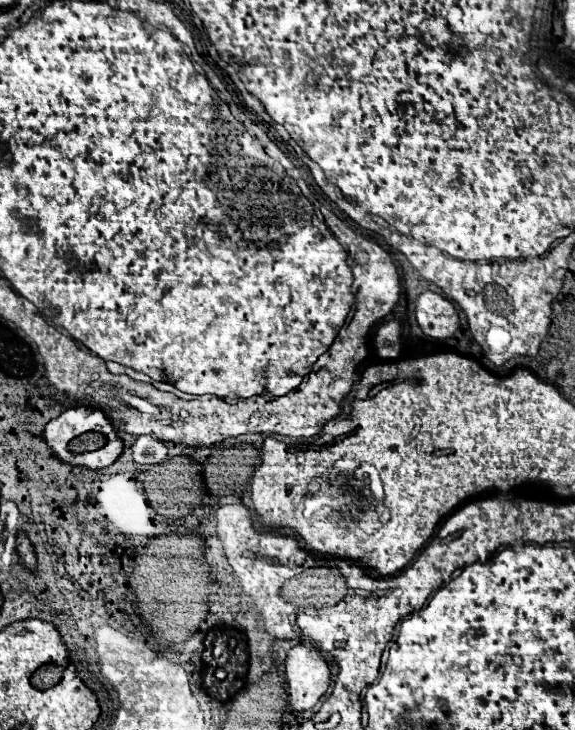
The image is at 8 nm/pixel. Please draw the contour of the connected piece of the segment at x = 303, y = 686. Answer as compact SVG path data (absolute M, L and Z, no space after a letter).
M296 644L286 658L286 680L292 708L308 710L330 686L330 664L314 644Z

